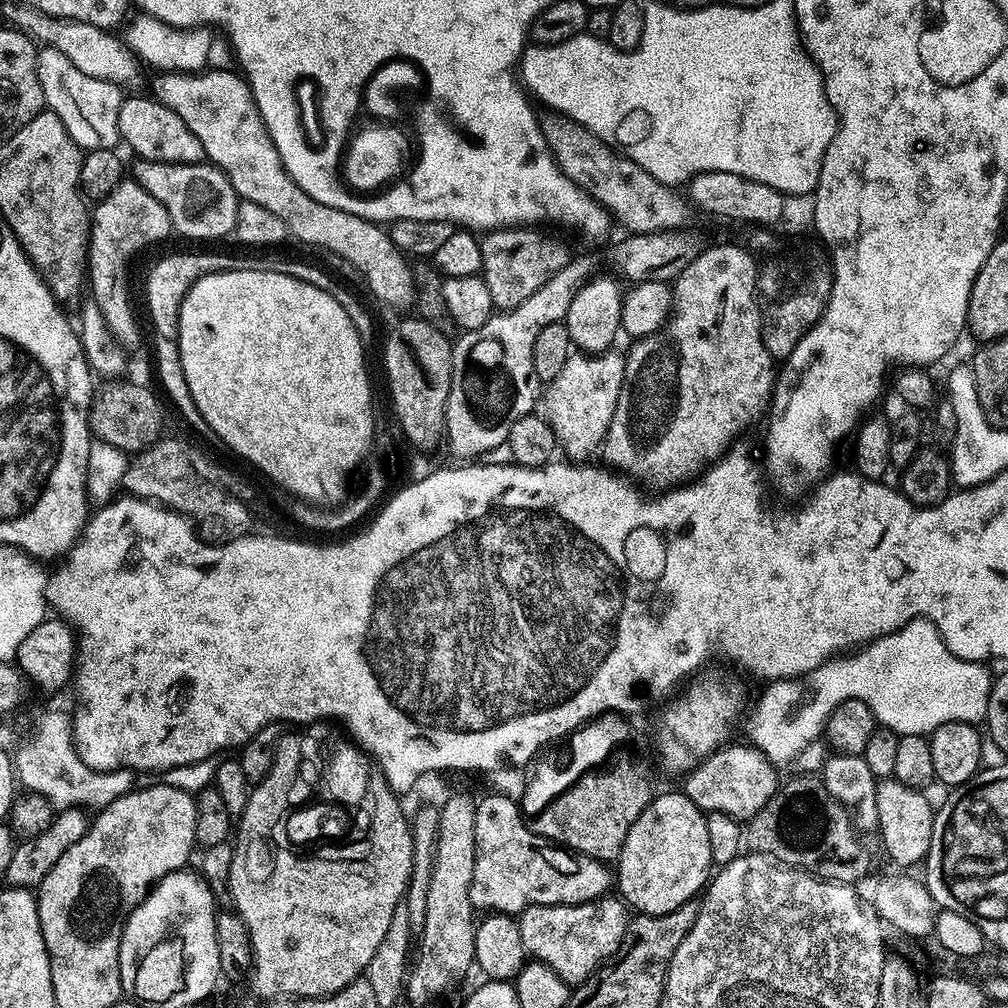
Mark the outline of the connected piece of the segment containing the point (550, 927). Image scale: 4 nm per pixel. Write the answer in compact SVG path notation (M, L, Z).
M605 894L600 899L585 904L535 904L519 913L518 923L525 953L553 968L569 986L582 983L597 966L605 963L615 953L624 937L624 931L628 929L629 909L624 900L613 896Z

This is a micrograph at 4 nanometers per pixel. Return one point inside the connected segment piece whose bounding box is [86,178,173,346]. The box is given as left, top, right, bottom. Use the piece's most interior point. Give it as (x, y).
(127, 220)

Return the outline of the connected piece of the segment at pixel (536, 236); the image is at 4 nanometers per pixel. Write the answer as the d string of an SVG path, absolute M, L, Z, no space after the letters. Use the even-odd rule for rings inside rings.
M505 226L487 233L480 240L482 275L497 309L507 310L526 302L538 286L568 264L570 251L556 236L539 232L536 226Z

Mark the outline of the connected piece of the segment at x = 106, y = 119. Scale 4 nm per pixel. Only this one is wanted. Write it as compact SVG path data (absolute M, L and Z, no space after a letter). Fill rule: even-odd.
M41 47L37 51L36 69L47 111L58 114L58 118L62 118L62 126L66 126L70 138L81 150L116 148L121 143L118 130L118 110L122 99L121 85L102 82L102 78L90 78L87 74L82 74L82 70L78 70L78 66L74 66L74 62L66 58L66 54L58 54L58 50L53 48Z

